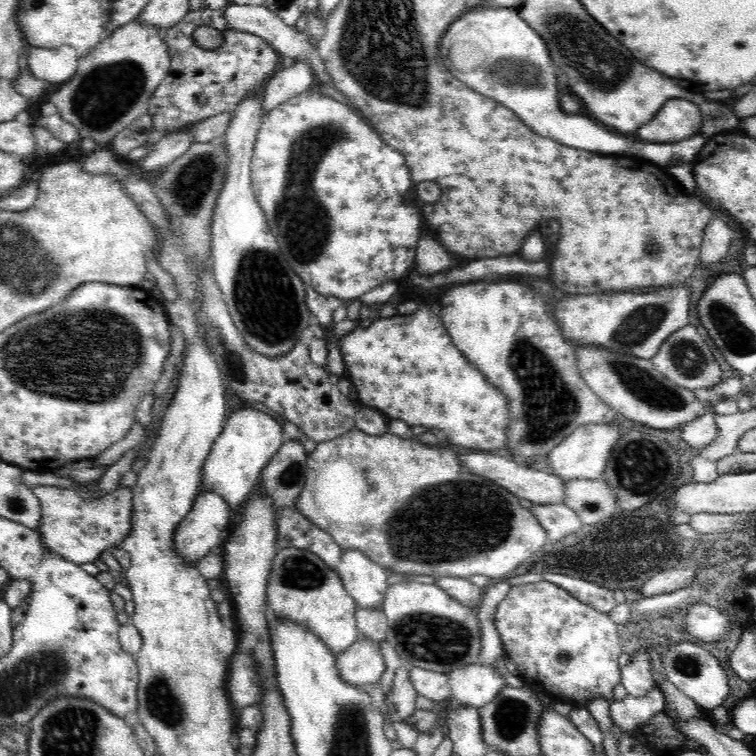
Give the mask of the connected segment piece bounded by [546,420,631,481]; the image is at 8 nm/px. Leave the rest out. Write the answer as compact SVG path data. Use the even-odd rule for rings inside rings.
M617 420L609 422L608 424L585 424L578 427L570 436L566 436L558 446L554 446L548 454L546 454L546 460L552 467L554 475L561 479L588 479L596 480L600 479L605 468L610 454L612 454L612 448L614 444L626 434L630 432L630 423L623 423L629 430L624 430L622 424Z

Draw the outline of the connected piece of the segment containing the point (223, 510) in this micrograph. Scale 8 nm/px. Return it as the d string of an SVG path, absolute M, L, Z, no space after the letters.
M199 492L189 513L178 523L174 530L174 549L188 563L196 565L212 548L220 546L228 538L228 526L232 523L232 510L222 496L214 492Z

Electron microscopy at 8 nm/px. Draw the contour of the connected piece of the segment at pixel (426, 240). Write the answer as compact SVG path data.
M423 231L417 246L414 271L428 277L431 274L442 273L442 270L450 268L450 264L452 255L446 252L437 236L431 231Z

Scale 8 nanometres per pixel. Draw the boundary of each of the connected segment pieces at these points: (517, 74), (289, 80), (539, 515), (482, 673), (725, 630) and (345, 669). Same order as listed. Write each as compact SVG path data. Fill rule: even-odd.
M481 6L467 10L447 28L440 44L442 50L450 46L450 74L460 78L474 92L506 106L535 134L564 146L600 154L634 154L664 168L666 164L692 163L706 144L707 137L702 134L675 143L632 142L599 122L594 124L588 116L566 114L558 100L556 72L550 66L552 60L546 41L522 19L517 9Z
M294 60L291 68L276 70L263 87L263 114L316 86L313 72L304 60Z
M533 504L531 511L546 531L547 542L552 544L582 528L582 521L576 511L562 504Z
M480 662L468 664L448 674L452 701L480 708L488 704L510 679Z
M694 604L686 610L688 632L704 642L716 642L729 637L729 632L733 630L732 621L721 610L707 604Z
M360 639L336 655L336 667L344 681L360 686L377 684L386 662L378 642Z

